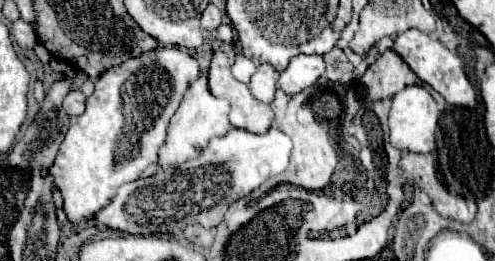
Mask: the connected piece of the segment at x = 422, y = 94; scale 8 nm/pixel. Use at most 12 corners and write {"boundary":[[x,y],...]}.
{"boundary":[[421,85],[393,97],[391,145],[435,151],[439,103]]}

